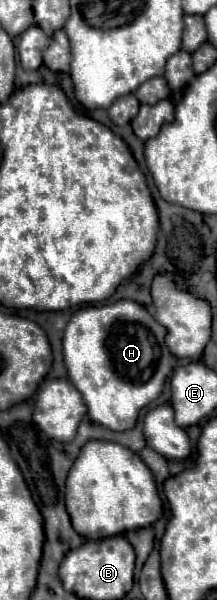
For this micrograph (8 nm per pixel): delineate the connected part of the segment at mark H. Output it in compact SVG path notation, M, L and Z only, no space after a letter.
M134 300L78 310L66 324L62 346L70 382L80 390L92 422L110 430L134 428L138 414L154 402L172 370L172 354L164 342L166 328Z

